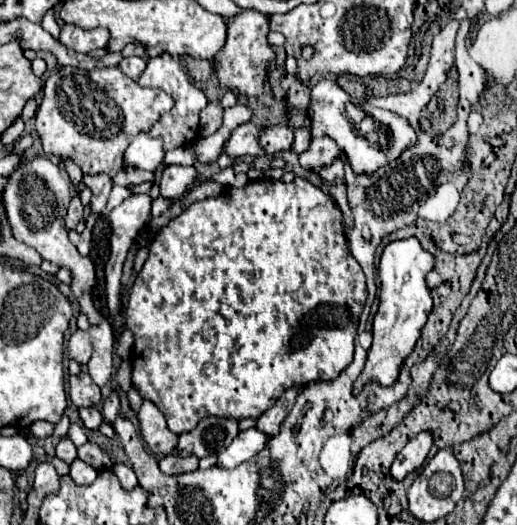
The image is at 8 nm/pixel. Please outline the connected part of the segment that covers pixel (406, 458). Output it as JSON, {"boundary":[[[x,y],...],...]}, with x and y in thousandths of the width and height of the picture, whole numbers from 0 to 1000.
{"boundary":[[[809,825],[801,836],[789,840],[789,848],[766,867],[754,905],[762,916],[778,916],[789,901],[805,897],[828,870],[828,859],[836,851],[836,832],[828,825]]]}

